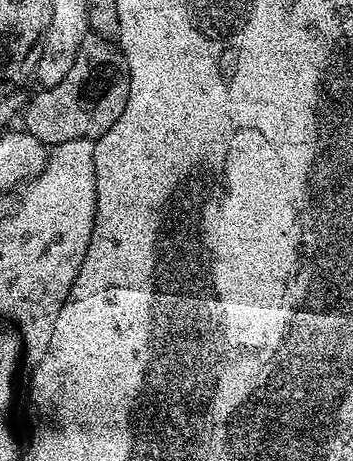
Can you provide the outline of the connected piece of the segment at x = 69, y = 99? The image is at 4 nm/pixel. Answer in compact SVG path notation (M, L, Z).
M88 33L65 80L38 92L40 94L29 98L21 114L21 122L27 133L41 140L48 148L60 146L69 140L98 140L102 134L109 132L109 128L113 128L113 124L117 124L121 112L125 112L129 96L127 58L114 41Z

